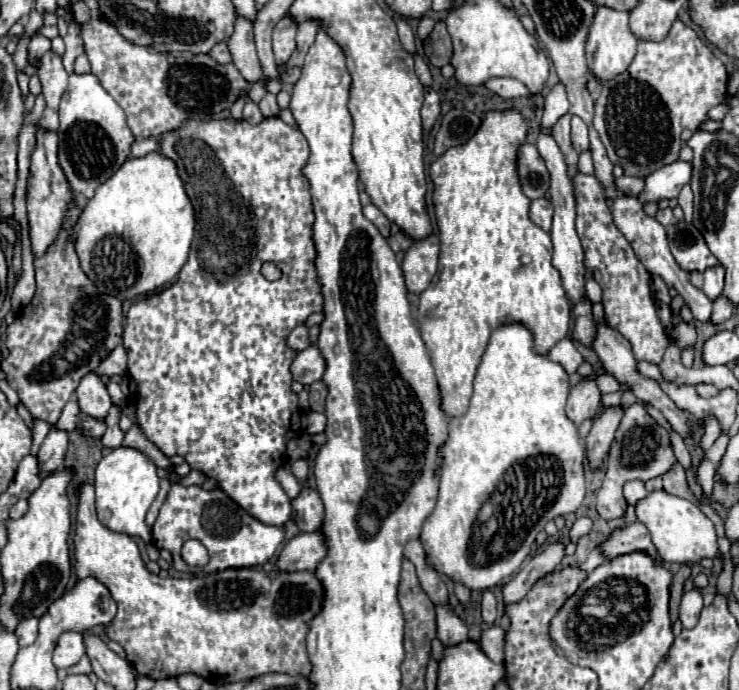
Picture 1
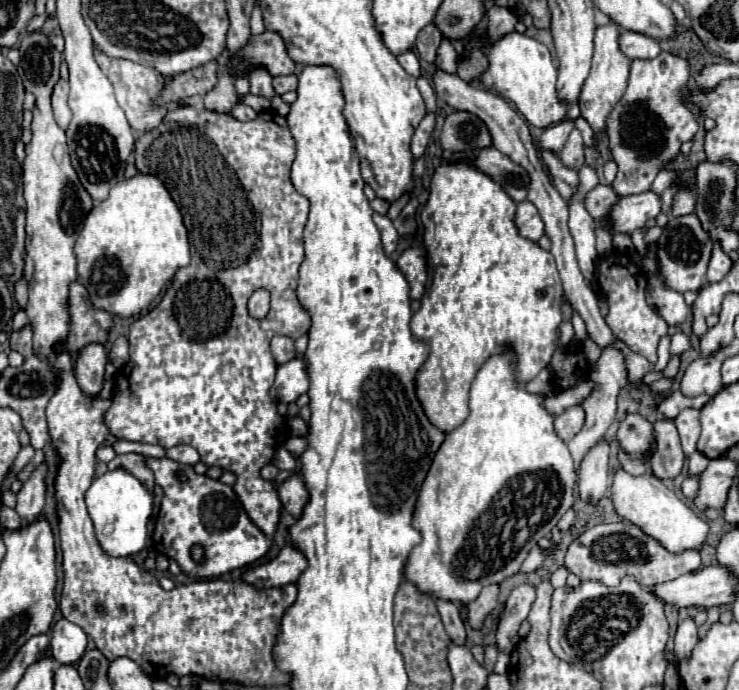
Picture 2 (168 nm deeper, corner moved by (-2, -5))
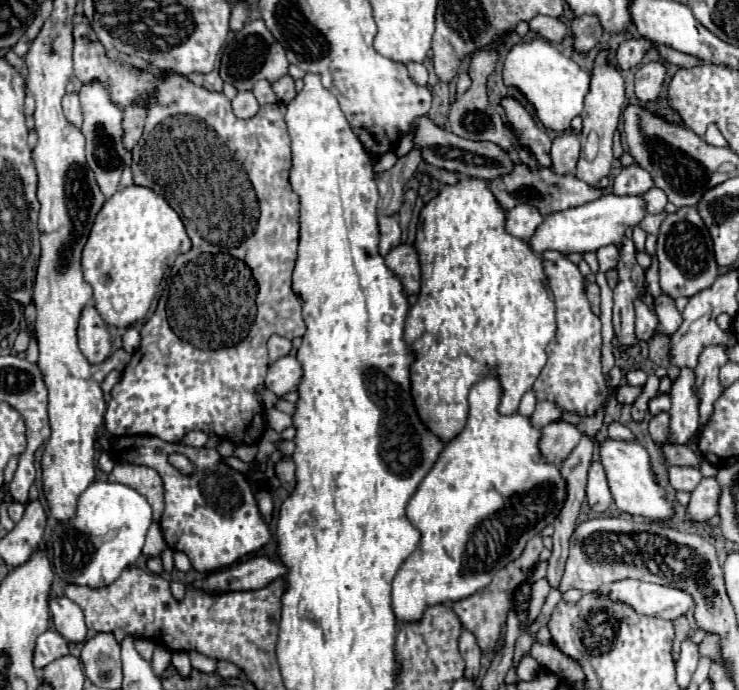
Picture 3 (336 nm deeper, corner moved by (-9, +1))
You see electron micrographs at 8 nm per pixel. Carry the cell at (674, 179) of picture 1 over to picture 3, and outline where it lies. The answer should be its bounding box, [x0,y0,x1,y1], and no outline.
[529,194,647,254]

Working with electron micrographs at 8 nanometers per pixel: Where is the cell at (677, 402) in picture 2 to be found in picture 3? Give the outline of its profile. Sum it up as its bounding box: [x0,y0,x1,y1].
[649,394,671,414]

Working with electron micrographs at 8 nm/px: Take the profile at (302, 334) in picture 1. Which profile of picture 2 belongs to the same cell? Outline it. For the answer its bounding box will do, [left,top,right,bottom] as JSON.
[270,336,294,364]

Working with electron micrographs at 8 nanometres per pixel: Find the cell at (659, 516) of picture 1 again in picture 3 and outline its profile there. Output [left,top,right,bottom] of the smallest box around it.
[601,440,675,522]

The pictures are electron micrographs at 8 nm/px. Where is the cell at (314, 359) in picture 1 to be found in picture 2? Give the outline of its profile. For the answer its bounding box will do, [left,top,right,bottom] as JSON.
[270,358,308,404]

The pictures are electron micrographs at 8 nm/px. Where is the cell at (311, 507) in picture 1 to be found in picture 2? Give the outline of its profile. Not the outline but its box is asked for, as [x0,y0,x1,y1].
[278,474,308,518]

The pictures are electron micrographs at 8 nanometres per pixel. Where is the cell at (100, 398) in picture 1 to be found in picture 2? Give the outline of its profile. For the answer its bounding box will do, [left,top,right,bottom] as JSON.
[74,344,106,396]

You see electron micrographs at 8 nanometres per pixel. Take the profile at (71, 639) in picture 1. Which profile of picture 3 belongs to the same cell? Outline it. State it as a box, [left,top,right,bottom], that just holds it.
[49,596,87,642]

